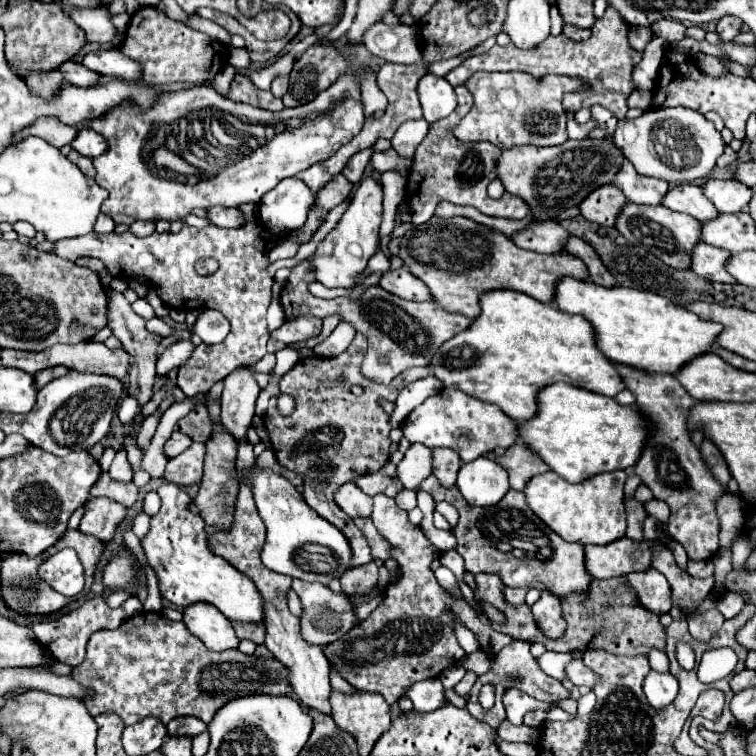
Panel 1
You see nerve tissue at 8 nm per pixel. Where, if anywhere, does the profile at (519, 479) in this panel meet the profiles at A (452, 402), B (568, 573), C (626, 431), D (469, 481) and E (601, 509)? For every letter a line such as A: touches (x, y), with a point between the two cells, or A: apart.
A: touches (512, 445)
B: touches (516, 489)
C: touches (536, 454)
D: touches (502, 466)
E: touches (534, 476)

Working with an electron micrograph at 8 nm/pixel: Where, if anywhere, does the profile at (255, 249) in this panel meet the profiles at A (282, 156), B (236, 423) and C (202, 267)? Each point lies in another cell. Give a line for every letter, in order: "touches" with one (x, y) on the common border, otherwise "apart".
A: touches (247, 202)
B: touches (232, 371)
C: touches (202, 259)

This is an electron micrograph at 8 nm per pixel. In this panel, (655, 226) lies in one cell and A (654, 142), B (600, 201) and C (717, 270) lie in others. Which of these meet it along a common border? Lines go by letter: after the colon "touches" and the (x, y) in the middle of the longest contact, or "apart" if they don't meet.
A: apart
B: touches (618, 214)
C: touches (692, 253)

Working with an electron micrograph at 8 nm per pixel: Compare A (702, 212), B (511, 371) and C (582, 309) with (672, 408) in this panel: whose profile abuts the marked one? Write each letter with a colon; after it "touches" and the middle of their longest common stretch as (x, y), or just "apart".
A: apart
B: touches (621, 375)
C: touches (644, 371)

